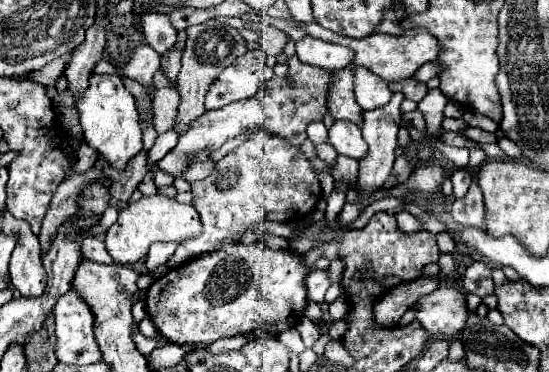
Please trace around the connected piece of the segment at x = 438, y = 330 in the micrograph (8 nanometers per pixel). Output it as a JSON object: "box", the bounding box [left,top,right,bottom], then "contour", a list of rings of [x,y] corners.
{"box":[411,288,467,338],"contour":[[[437,288],[421,296],[411,304],[415,320],[433,336],[433,338],[453,338],[459,330],[465,328],[467,320],[467,302],[465,294],[457,288]]]}

